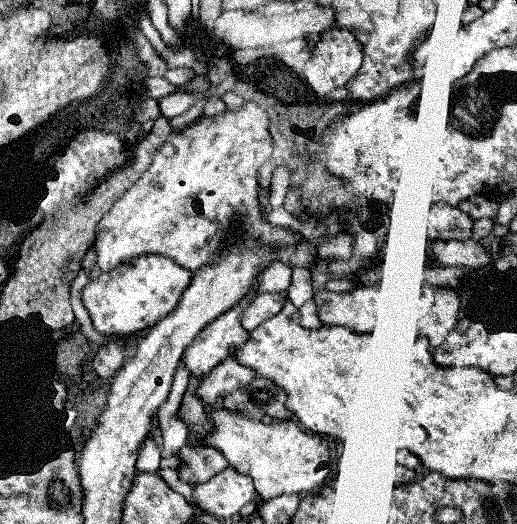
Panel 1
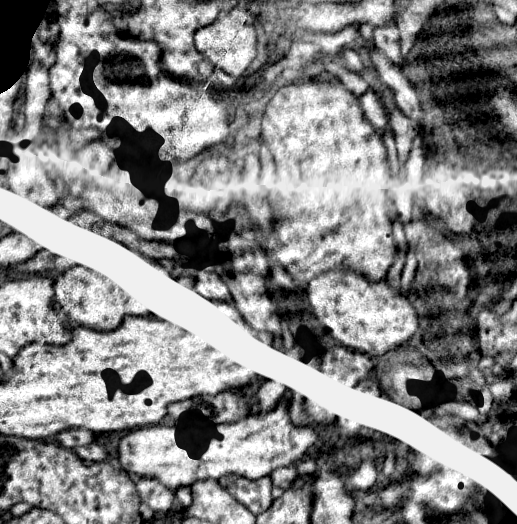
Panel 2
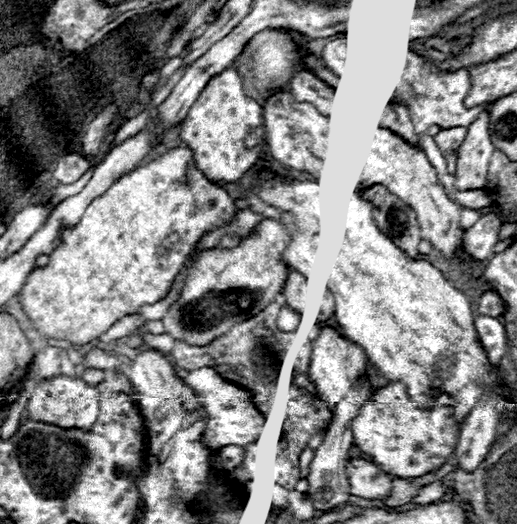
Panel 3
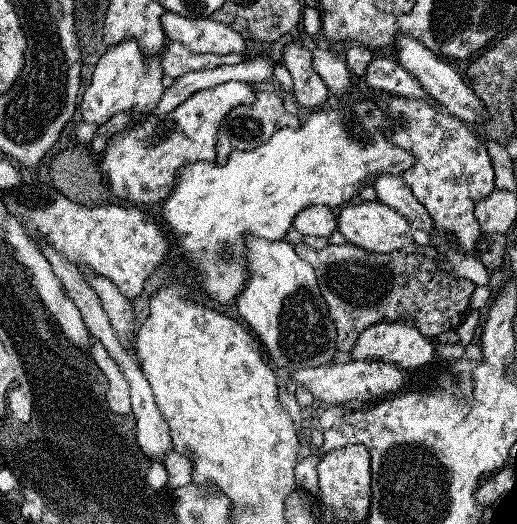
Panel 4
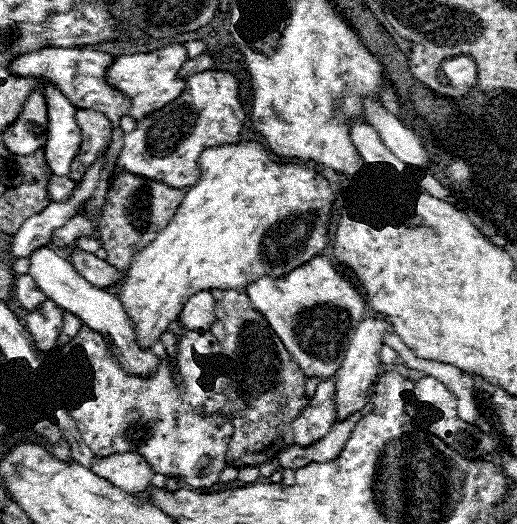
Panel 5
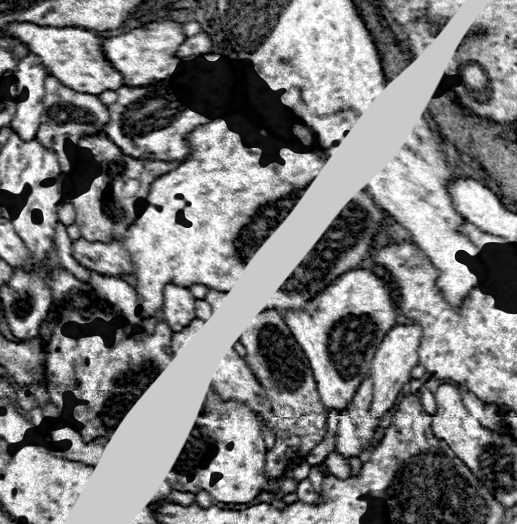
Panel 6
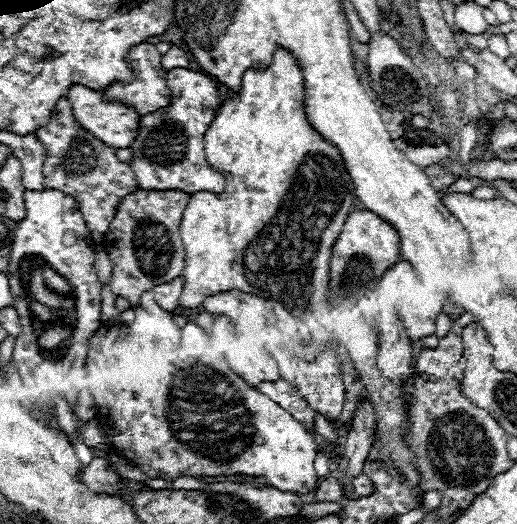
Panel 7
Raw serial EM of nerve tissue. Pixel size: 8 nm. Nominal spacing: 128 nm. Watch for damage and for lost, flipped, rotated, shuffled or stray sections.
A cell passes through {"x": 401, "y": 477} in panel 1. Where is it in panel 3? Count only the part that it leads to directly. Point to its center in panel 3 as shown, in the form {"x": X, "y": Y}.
{"x": 492, "y": 305}

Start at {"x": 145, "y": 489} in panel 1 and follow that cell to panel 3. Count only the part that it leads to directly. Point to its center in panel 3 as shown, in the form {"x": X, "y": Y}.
{"x": 437, "y": 98}

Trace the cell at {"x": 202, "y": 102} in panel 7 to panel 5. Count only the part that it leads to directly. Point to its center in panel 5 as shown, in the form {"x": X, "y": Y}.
{"x": 165, "y": 148}

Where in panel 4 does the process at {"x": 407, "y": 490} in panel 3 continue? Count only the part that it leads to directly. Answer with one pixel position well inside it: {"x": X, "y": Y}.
{"x": 506, "y": 181}

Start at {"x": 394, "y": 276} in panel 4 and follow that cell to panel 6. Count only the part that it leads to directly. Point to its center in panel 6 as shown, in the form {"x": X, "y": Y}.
{"x": 291, "y": 392}

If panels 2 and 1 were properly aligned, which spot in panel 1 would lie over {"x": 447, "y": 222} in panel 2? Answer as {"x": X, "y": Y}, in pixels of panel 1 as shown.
{"x": 62, "y": 200}

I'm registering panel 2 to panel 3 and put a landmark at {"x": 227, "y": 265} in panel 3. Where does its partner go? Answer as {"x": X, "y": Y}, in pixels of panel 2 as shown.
{"x": 256, "y": 239}

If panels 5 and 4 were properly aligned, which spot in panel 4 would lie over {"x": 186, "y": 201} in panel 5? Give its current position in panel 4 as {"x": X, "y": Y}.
{"x": 220, "y": 175}

